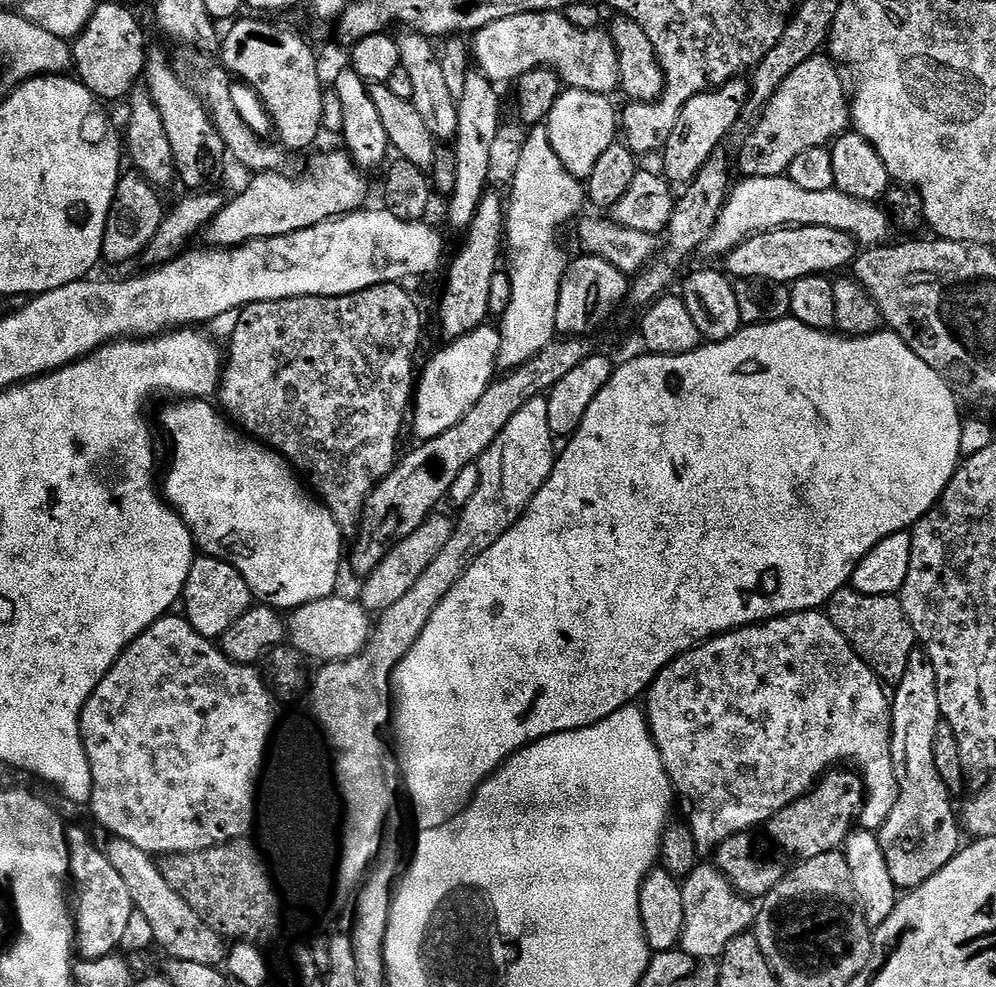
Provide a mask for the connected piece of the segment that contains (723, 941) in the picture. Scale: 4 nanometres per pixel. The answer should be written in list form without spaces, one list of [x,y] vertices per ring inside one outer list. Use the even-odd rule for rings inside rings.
[[[704,862],[697,863],[687,877],[682,880],[682,906],[684,907],[684,929],[680,935],[679,947],[686,954],[690,954],[697,962],[704,960],[715,961],[724,955],[726,946],[739,936],[745,935],[753,927],[757,909],[752,908],[753,901],[747,896],[740,895],[732,883],[724,876],[723,871],[719,867],[711,868]]]

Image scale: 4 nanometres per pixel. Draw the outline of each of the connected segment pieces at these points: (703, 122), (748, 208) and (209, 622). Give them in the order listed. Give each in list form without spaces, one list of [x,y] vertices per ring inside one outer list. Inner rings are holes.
[[[747,79],[728,80],[721,88],[713,88],[711,92],[703,92],[678,114],[674,126],[668,131],[668,138],[662,145],[664,152],[664,169],[662,175],[673,186],[687,186],[702,170],[704,163],[718,151],[720,143],[732,132],[732,127],[740,124],[740,114],[746,102],[750,84]],[[680,184],[680,185],[679,185]]]
[[[787,175],[750,176],[739,182],[741,184],[737,188],[735,185],[729,191],[724,209],[704,240],[702,252],[708,256],[723,257],[751,236],[772,232],[776,228],[826,226],[830,230],[842,230],[850,234],[860,246],[883,246],[889,243],[888,231],[892,232],[894,227],[889,213],[879,203],[850,198],[850,194],[839,192],[835,187],[830,190],[802,190],[802,186],[794,186]]]
[[[200,554],[190,566],[182,608],[183,604],[183,615],[195,632],[209,638],[218,638],[226,630],[230,630],[230,626],[234,626],[234,622],[238,622],[238,618],[242,618],[248,608],[253,607],[254,597],[246,578],[242,578],[242,574],[238,574],[234,566],[230,566],[225,560]]]

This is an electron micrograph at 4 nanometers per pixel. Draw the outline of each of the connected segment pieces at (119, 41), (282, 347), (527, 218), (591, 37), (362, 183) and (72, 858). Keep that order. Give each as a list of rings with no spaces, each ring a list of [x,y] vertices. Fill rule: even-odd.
[[[97,3],[90,22],[70,44],[75,75],[101,102],[123,101],[141,83],[150,59],[140,20],[124,4]]]
[[[398,284],[370,286],[366,290],[345,296],[299,296],[285,300],[254,302],[245,304],[239,309],[238,327],[234,329],[234,334],[226,344],[228,352],[226,348],[226,363],[222,368],[222,379],[218,389],[218,400],[222,408],[224,403],[223,411],[249,437],[259,440],[273,452],[280,453],[292,465],[306,481],[307,487],[318,497],[320,503],[330,509],[334,522],[338,522],[341,533],[348,538],[355,537],[359,529],[360,515],[364,503],[368,501],[368,495],[376,489],[378,482],[382,482],[382,478],[390,475],[398,463],[396,443],[400,440],[400,431],[406,428],[406,417],[414,400],[412,359],[420,348],[420,331],[424,328],[423,322],[420,321],[420,308],[415,302],[414,296],[400,289]]]
[[[533,127],[527,133],[525,145],[518,149],[518,155],[512,172],[512,197],[506,200],[506,244],[512,247],[506,252],[506,271],[514,295],[510,298],[510,310],[498,320],[500,353],[496,367],[500,370],[511,370],[530,362],[530,358],[557,339],[558,294],[570,263],[560,245],[560,231],[586,208],[585,185],[566,170],[554,152],[547,127]]]
[[[531,12],[530,14],[514,14],[514,18],[502,18],[498,22],[490,22],[490,26],[480,28],[471,37],[470,52],[474,64],[484,76],[497,86],[514,82],[522,74],[535,68],[551,68],[560,75],[561,81],[568,88],[612,94],[618,88],[618,73],[616,71],[616,46],[611,35],[600,28],[592,28],[583,32],[578,26],[570,26],[566,18],[559,12]]]
[[[339,151],[314,157],[305,176],[284,176],[283,171],[253,175],[252,181],[206,225],[207,243],[217,248],[234,248],[251,240],[294,234],[324,220],[361,211],[369,203],[369,177],[357,168],[347,151]]]
[[[76,828],[67,833],[66,855],[68,858],[68,870],[70,880],[76,883],[76,904],[74,900],[74,948],[83,959],[101,960],[104,956],[111,956],[117,951],[122,942],[122,933],[126,930],[127,923],[130,922],[130,914],[134,911],[130,891],[118,874],[114,866],[110,864],[105,853],[100,848],[96,849],[92,845],[92,840],[83,832]]]

